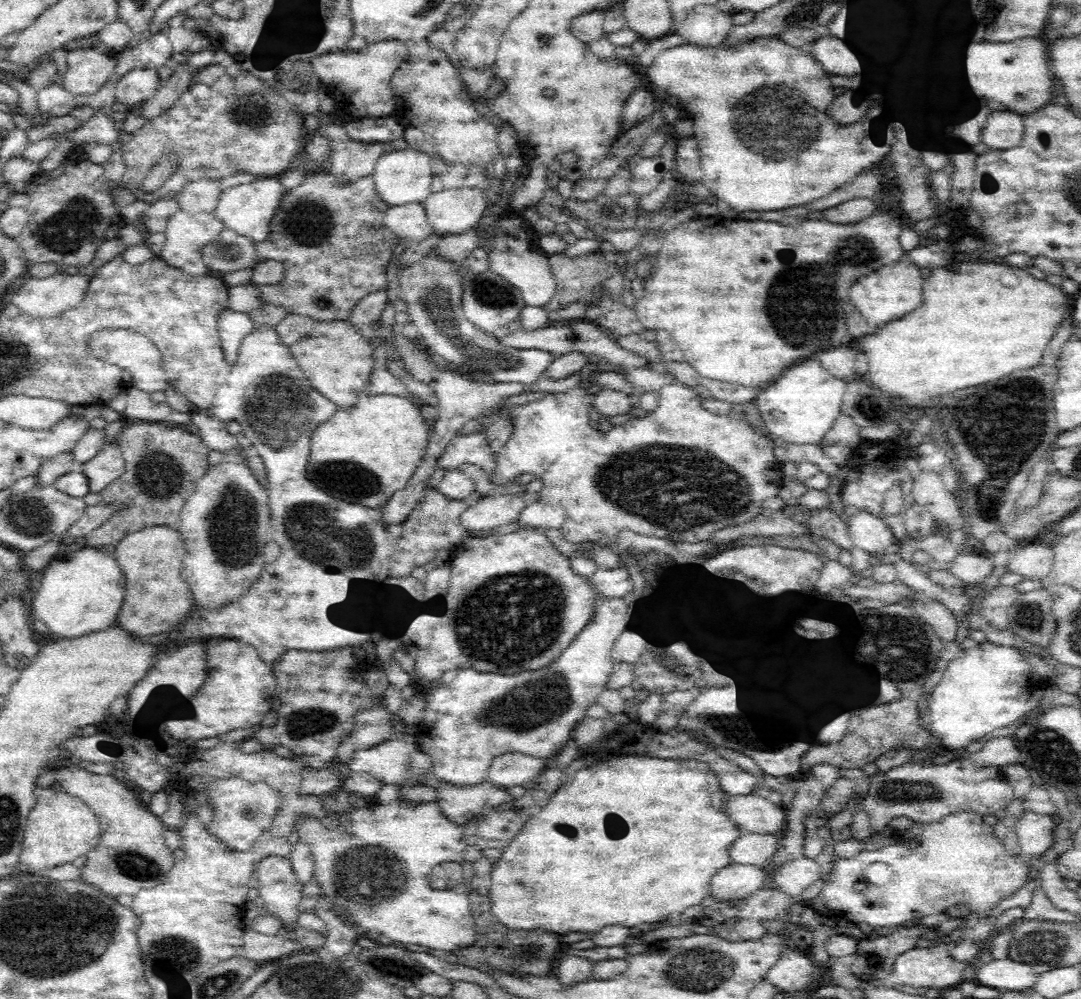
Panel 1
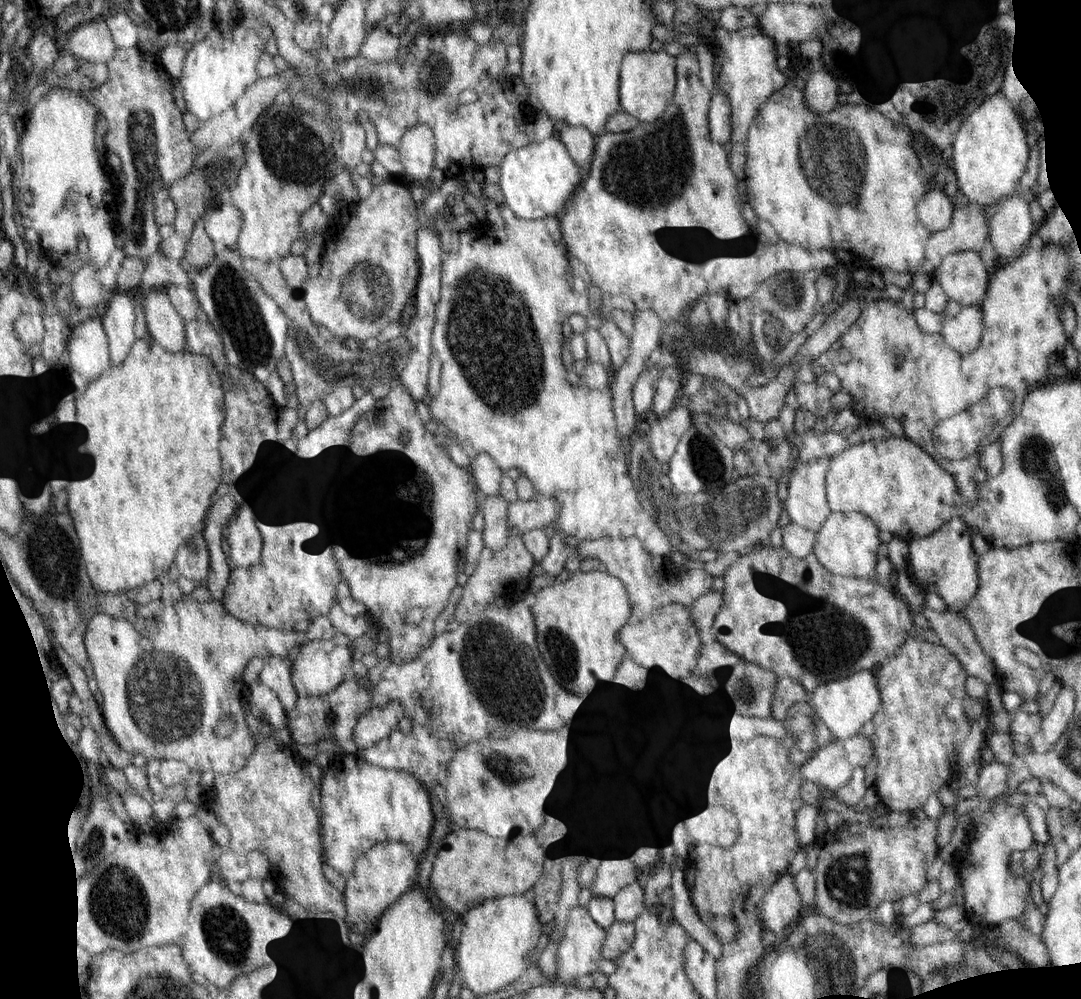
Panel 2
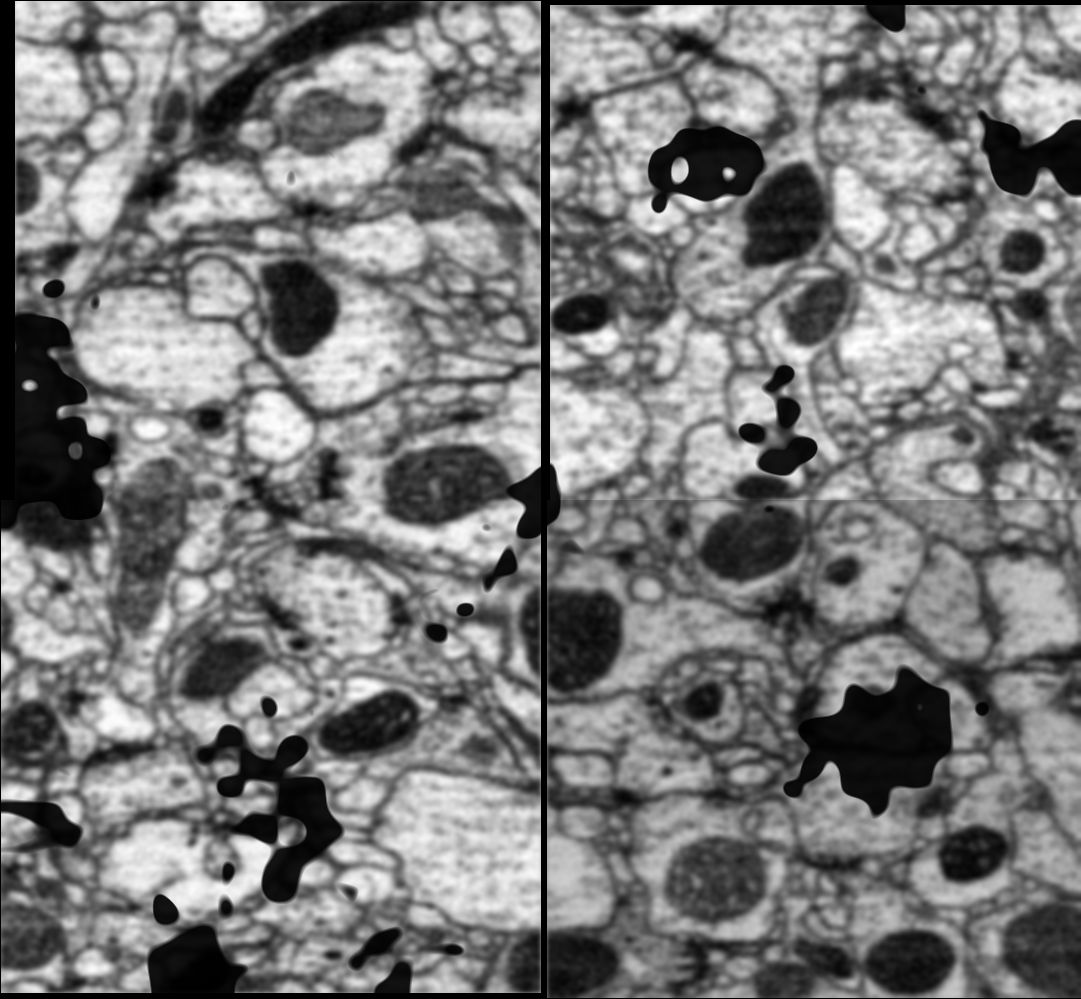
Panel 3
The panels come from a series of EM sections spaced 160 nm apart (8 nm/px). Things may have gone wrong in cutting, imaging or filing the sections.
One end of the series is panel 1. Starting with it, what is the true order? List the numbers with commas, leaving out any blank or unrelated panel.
1, 2, 3

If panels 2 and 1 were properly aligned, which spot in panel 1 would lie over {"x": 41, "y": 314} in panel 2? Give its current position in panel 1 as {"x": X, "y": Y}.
{"x": 769, "y": 928}

